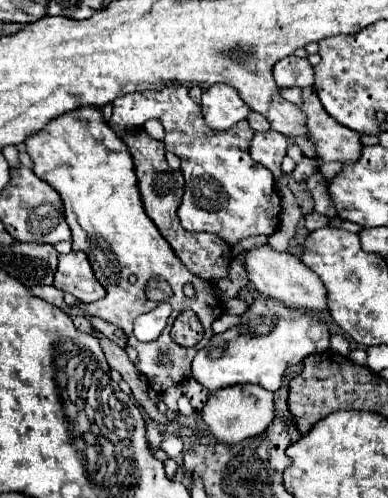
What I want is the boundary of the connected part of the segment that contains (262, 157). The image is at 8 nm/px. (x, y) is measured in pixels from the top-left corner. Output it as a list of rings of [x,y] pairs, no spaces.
[[[275,130],[255,132],[251,140],[251,158],[257,164],[269,168],[274,178],[282,176],[281,162],[285,154],[287,154],[287,138],[283,134],[277,134]]]

